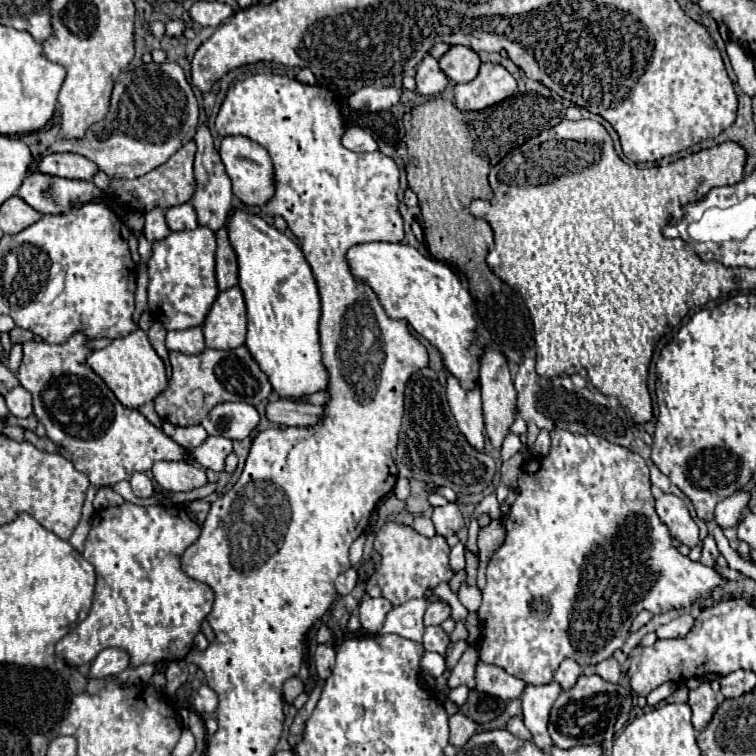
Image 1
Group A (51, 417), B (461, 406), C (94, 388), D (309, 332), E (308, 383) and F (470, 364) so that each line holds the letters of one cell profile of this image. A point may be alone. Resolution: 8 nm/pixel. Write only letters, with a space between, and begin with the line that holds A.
A C
B
D E
F

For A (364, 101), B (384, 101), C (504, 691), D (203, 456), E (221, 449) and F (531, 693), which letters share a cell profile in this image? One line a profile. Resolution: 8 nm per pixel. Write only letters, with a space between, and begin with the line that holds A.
A B
C
D E
F

